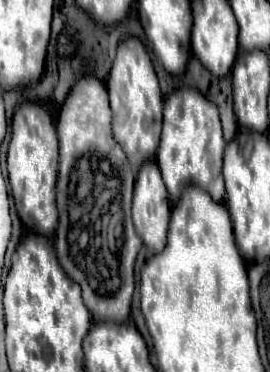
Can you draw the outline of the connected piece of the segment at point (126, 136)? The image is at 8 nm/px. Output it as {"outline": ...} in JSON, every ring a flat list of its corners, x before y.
{"outline":[[127,37,119,43,117,57,107,79,107,89,113,111,113,135,117,143,125,149,131,167,137,171,143,161,155,157,163,117,163,95,159,89,157,73,153,69,147,49,137,37]]}

